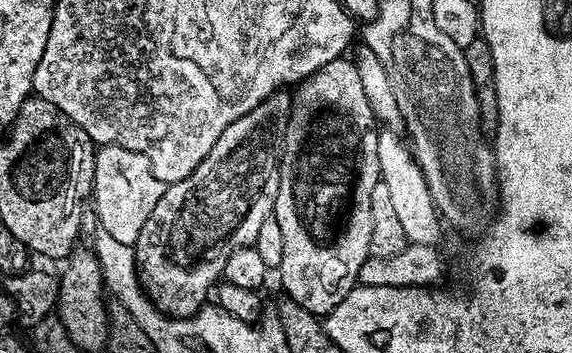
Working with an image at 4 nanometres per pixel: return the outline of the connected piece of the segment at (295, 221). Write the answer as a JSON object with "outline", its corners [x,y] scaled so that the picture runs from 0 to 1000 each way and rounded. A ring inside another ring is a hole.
{"outline":[[[594,164],[561,187],[514,252],[509,331],[488,459],[488,535],[479,612],[491,640],[497,711],[484,782],[495,802],[500,847],[533,867],[565,901],[586,875],[628,805],[631,754],[649,722],[645,674],[652,663],[652,527],[666,518],[659,459],[664,371],[656,363],[649,283],[635,241],[628,193],[608,164]]]}

